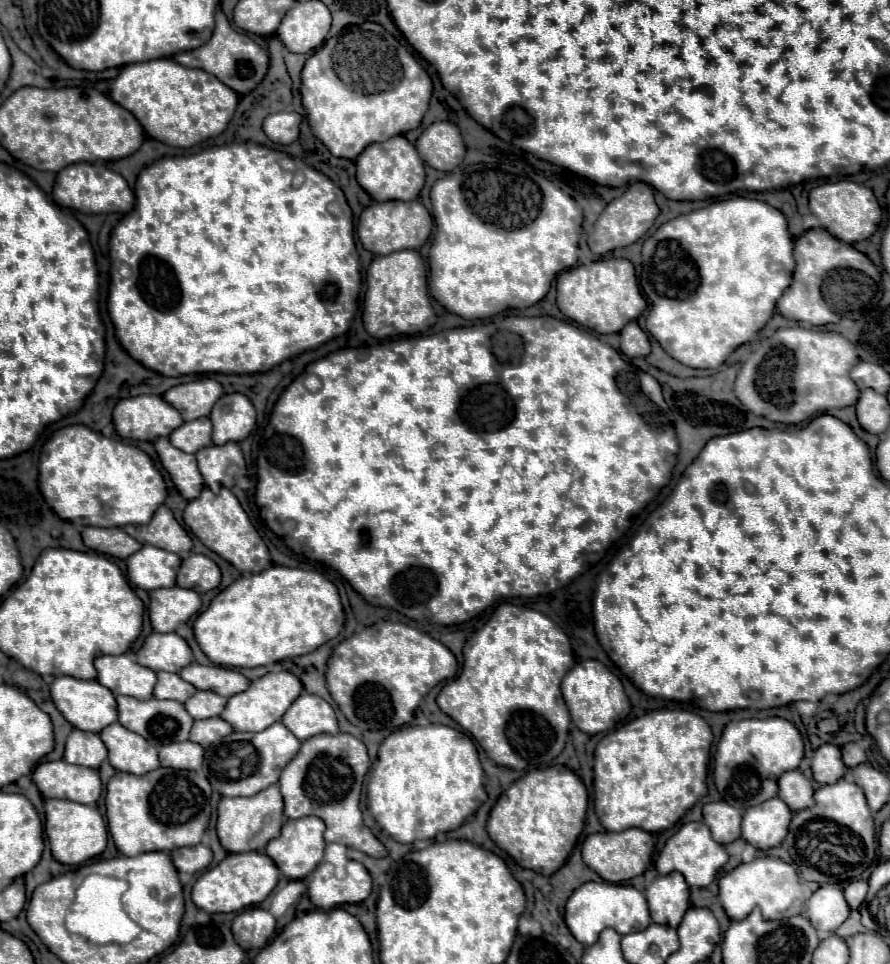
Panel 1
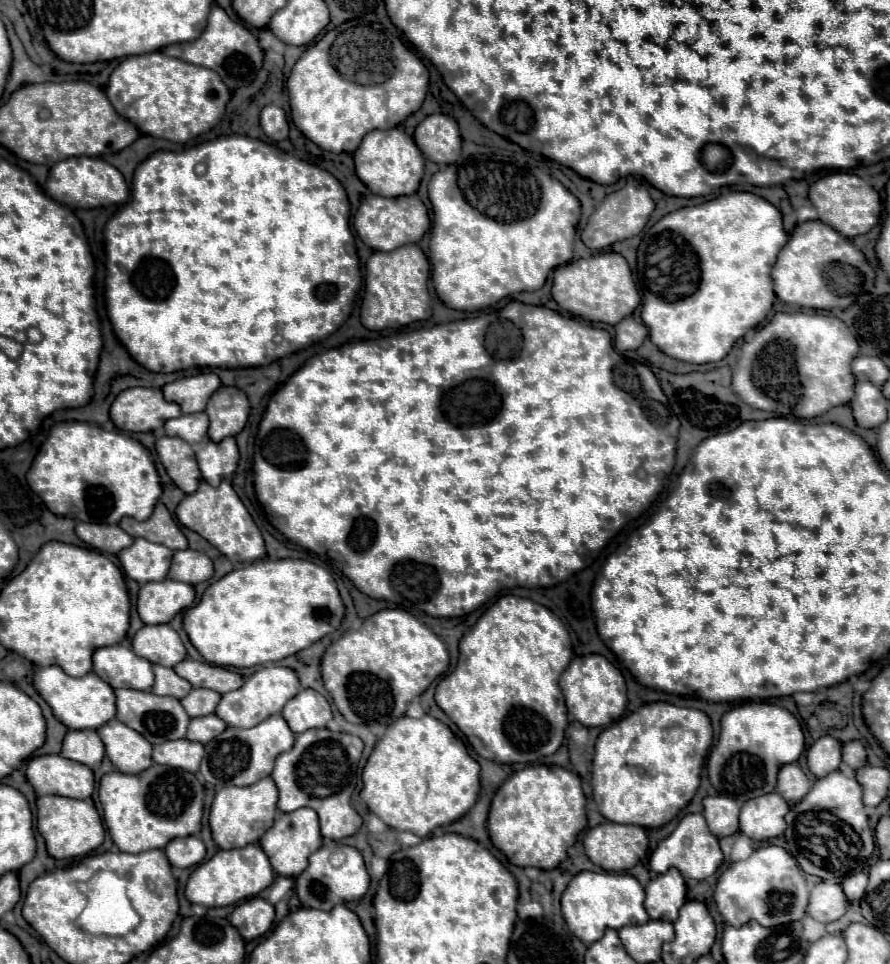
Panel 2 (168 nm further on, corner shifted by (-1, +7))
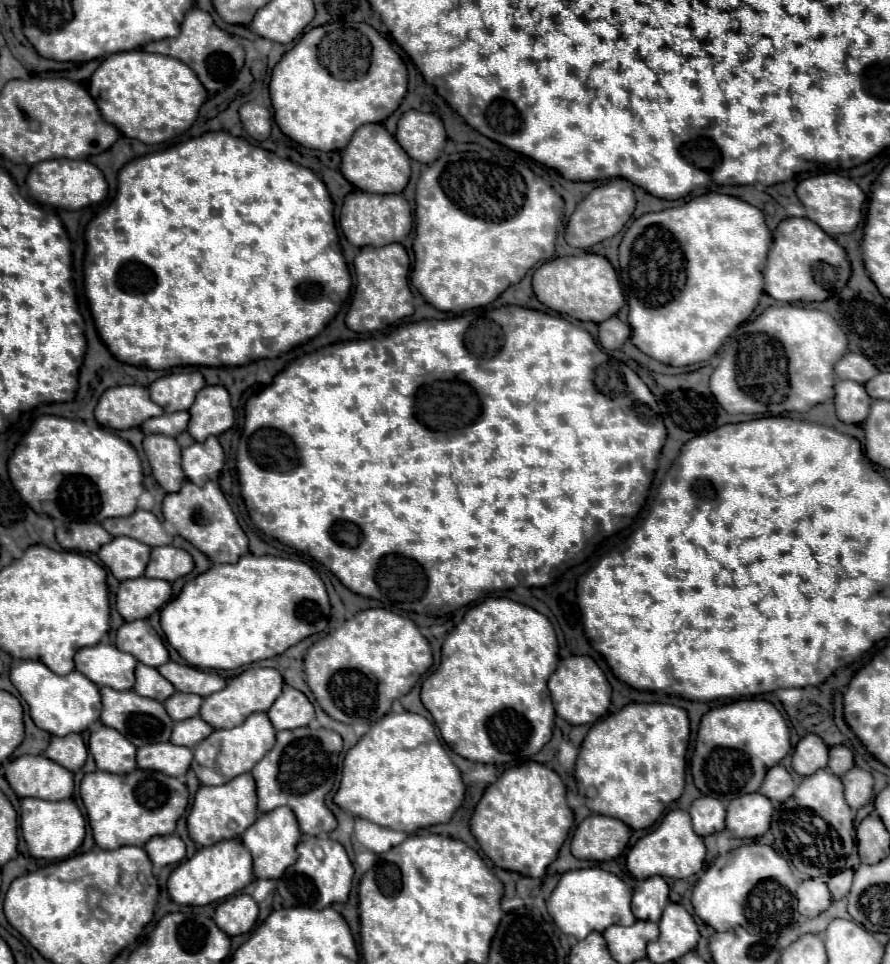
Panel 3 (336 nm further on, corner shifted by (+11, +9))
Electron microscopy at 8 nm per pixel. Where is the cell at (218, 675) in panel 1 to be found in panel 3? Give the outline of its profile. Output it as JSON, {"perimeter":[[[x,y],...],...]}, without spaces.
{"perimeter":[[[167,661],[157,669],[173,687],[181,693],[195,693],[201,697],[207,697],[215,691],[221,691],[225,687],[225,679],[211,671],[201,671],[189,665],[179,665],[173,661]]]}

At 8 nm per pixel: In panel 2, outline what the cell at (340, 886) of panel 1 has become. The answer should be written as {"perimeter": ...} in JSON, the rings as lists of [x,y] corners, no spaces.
{"perimeter":[[[339,845],[339,851],[345,855],[345,863],[337,867],[331,863],[333,849],[329,847],[321,847],[309,857],[309,867],[297,877],[297,895],[305,907],[329,911],[333,905],[337,905],[337,901],[357,901],[367,893],[369,873],[365,869],[361,853],[355,847],[347,845]]]}

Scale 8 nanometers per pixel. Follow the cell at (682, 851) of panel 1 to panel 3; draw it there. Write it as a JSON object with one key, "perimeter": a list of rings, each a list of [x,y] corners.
{"perimeter":[[[675,809],[675,811],[669,811],[661,819],[661,823],[655,831],[641,837],[629,849],[625,865],[635,879],[647,879],[647,877],[653,877],[653,875],[673,877],[673,879],[687,879],[687,877],[691,877],[691,875],[695,875],[703,869],[703,861],[705,861],[703,839],[693,831],[689,813],[681,811],[681,809]]]}

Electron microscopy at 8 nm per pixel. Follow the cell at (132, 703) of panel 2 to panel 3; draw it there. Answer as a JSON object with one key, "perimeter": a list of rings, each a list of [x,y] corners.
{"perimeter":[[[101,687],[99,691],[101,691],[101,701],[103,701],[103,713],[101,713],[103,725],[121,731],[121,735],[125,735],[125,739],[129,739],[135,747],[169,741],[173,721],[167,715],[163,703],[149,699],[149,697],[141,697],[131,689],[129,691],[115,691],[111,687]]]}

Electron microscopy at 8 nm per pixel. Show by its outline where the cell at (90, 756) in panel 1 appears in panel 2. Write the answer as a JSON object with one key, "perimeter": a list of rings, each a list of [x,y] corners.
{"perimeter":[[[81,729],[81,731],[67,731],[65,739],[63,739],[63,749],[61,755],[73,761],[79,761],[87,767],[93,767],[97,763],[101,763],[103,755],[105,755],[105,745],[101,741],[101,737],[97,735],[97,731],[93,729]]]}

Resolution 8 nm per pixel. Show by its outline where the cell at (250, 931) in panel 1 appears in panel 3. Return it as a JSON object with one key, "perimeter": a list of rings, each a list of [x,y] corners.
{"perimeter":[[[233,895],[217,905],[215,923],[229,937],[249,933],[257,921],[259,907],[251,895]]]}

